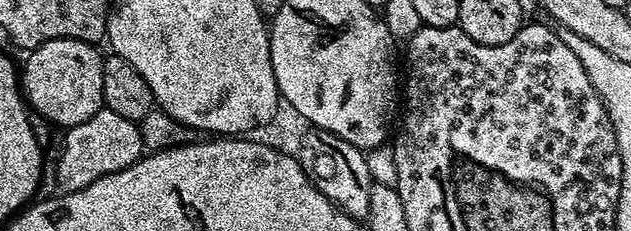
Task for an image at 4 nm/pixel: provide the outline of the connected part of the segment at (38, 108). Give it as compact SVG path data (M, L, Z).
M58 38L57 40L51 40L42 46L31 49L31 51L25 55L28 57L25 58L24 68L22 64L22 71L18 76L18 83L22 89L22 95L26 101L27 107L33 112L42 114L42 118L46 118L51 125L59 126L59 124L61 124L61 129L64 130L73 128L82 122L86 122L90 118L94 118L94 114L98 114L98 110L104 107L104 95L102 94L102 70L104 69L104 56L102 55L102 52L99 52L100 50L101 49L97 47L97 45L87 44L81 40L75 40L74 38Z

